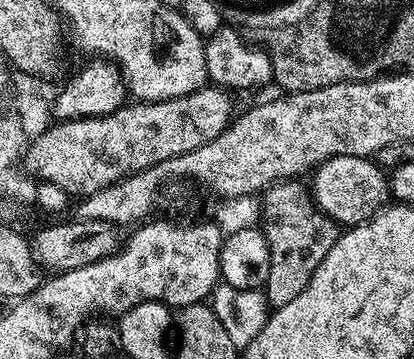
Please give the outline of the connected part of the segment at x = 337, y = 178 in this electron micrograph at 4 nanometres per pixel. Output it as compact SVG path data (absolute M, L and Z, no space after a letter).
M331 157L315 170L314 176L316 182L311 182L310 189L316 198L316 204L341 227L364 224L369 217L375 217L385 208L390 197L385 170L375 160L367 157Z

